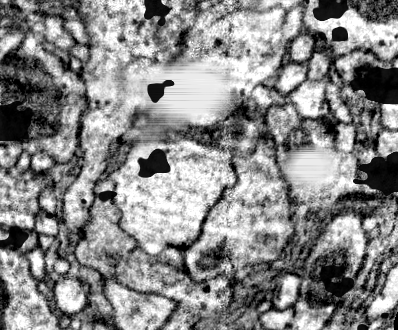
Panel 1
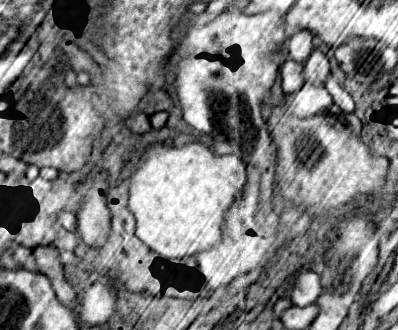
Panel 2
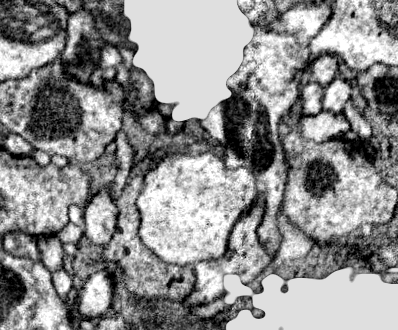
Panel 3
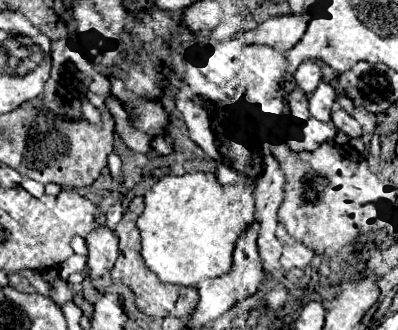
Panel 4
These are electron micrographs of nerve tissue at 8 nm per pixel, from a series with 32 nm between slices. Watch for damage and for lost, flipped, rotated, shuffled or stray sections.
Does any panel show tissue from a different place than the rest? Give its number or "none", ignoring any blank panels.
none

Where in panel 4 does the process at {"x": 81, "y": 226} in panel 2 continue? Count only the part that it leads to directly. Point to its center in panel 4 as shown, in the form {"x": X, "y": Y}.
{"x": 103, "y": 243}

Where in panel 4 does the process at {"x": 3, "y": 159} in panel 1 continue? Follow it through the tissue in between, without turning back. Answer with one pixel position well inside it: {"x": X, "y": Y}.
{"x": 2, "y": 174}

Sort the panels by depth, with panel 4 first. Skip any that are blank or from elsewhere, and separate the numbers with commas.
4, 3, 2, 1

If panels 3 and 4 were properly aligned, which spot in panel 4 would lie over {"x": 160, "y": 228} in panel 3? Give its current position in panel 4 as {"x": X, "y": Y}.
{"x": 160, "y": 249}

